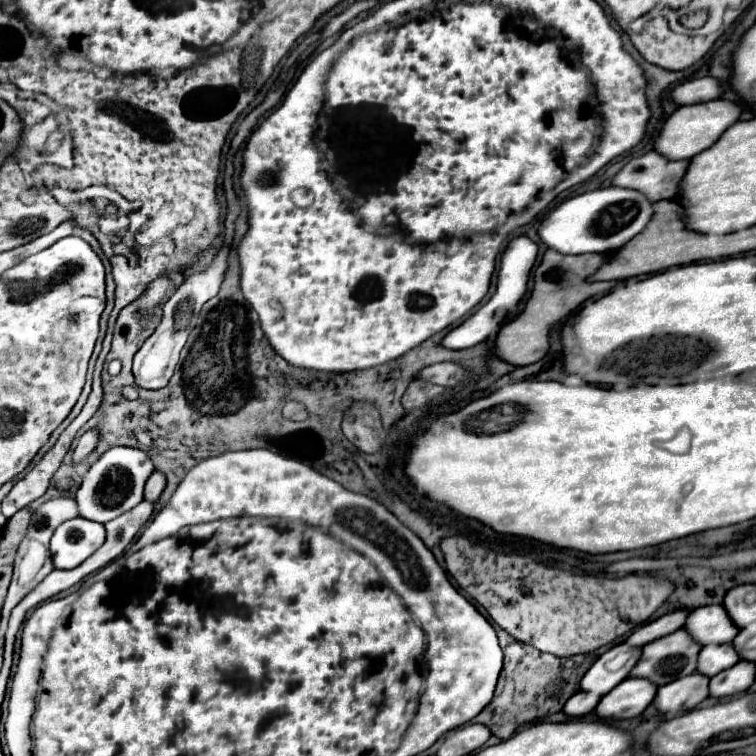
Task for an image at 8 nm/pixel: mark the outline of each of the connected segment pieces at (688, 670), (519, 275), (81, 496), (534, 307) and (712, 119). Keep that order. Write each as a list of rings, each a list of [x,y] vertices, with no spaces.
[[[686,629],[674,631],[674,635],[666,635],[662,639],[656,639],[654,643],[648,643],[642,651],[642,659],[638,661],[638,665],[632,669],[630,677],[646,677],[656,685],[666,685],[674,679],[692,675],[698,667],[698,653],[700,653],[702,645],[696,643],[692,639],[692,635]]]
[[[524,235],[522,237],[516,237],[508,245],[508,249],[504,251],[504,255],[502,255],[500,271],[498,271],[498,289],[496,289],[496,293],[472,317],[468,317],[462,325],[458,325],[456,329],[452,329],[442,339],[442,345],[448,347],[448,349],[468,349],[468,347],[474,347],[474,345],[482,343],[492,333],[496,333],[496,325],[502,325],[504,321],[508,321],[508,317],[516,311],[520,299],[526,295],[526,291],[528,291],[528,275],[530,275],[530,269],[536,263],[536,257],[538,257],[538,245],[530,237],[524,237]]]
[[[112,447],[84,475],[84,481],[76,493],[80,517],[96,523],[108,523],[118,515],[130,511],[144,499],[144,485],[152,471],[154,463],[150,463],[148,453],[134,447]]]
[[[546,251],[542,263],[534,273],[534,289],[524,311],[502,325],[500,339],[496,337],[496,353],[500,359],[512,365],[532,365],[550,351],[550,329],[574,313],[586,299],[608,293],[618,281],[588,281],[598,267],[602,267],[608,255],[562,255],[558,251]]]
[[[726,99],[682,105],[662,125],[662,131],[660,131],[660,137],[658,137],[654,149],[668,159],[692,159],[694,155],[712,147],[722,137],[722,133],[740,119],[740,113],[742,113],[742,107],[738,103],[726,101]]]

